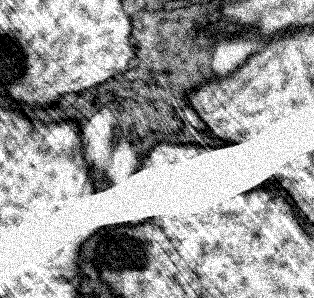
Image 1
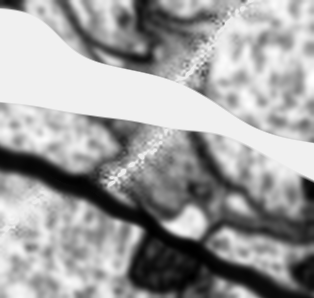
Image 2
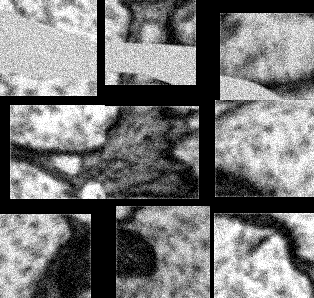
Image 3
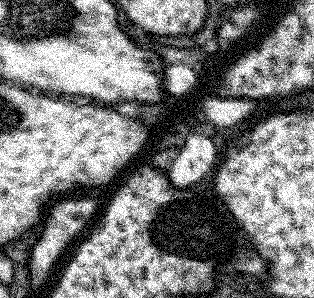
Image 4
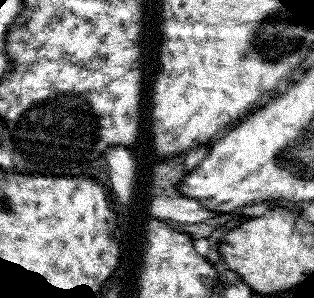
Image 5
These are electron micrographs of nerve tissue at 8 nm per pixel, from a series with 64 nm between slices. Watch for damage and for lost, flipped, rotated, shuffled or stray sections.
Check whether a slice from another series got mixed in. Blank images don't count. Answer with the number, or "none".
none

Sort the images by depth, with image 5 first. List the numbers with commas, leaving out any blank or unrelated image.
5, 4, 3, 2, 1

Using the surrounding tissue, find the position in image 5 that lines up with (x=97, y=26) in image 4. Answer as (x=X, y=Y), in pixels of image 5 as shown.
(x=292, y=174)

